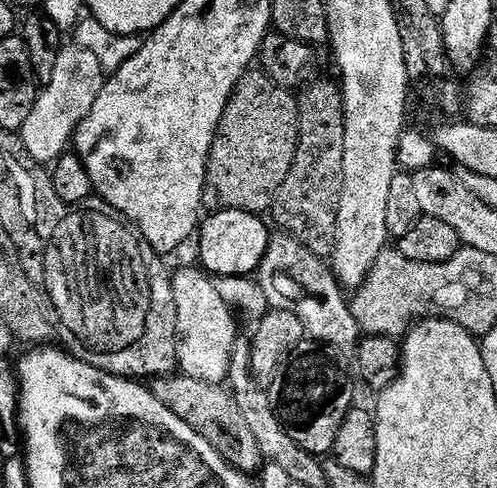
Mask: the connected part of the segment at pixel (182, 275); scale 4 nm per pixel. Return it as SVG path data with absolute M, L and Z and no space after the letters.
M180 270L172 274L176 305L176 361L183 377L220 384L230 372L238 337L236 322L232 319L234 310L218 292L216 282L207 273L196 270Z

